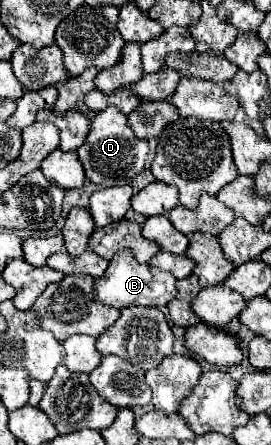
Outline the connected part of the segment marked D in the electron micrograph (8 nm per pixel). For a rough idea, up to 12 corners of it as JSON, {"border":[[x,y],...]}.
{"border":[[127,116],[93,118],[77,156],[89,182],[127,184],[147,160]]}

